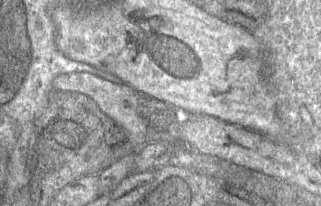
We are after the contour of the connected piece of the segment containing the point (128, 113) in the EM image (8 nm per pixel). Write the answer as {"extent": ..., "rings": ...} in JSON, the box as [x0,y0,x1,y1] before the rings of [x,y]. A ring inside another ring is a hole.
{"extent":[52,72,148,151],"rings":[[[73,72],[57,76],[52,86],[56,91],[78,92],[90,97],[103,113],[131,135],[134,151],[138,151],[148,142],[148,125],[139,113],[140,94],[129,85],[117,85],[87,72]]]}

